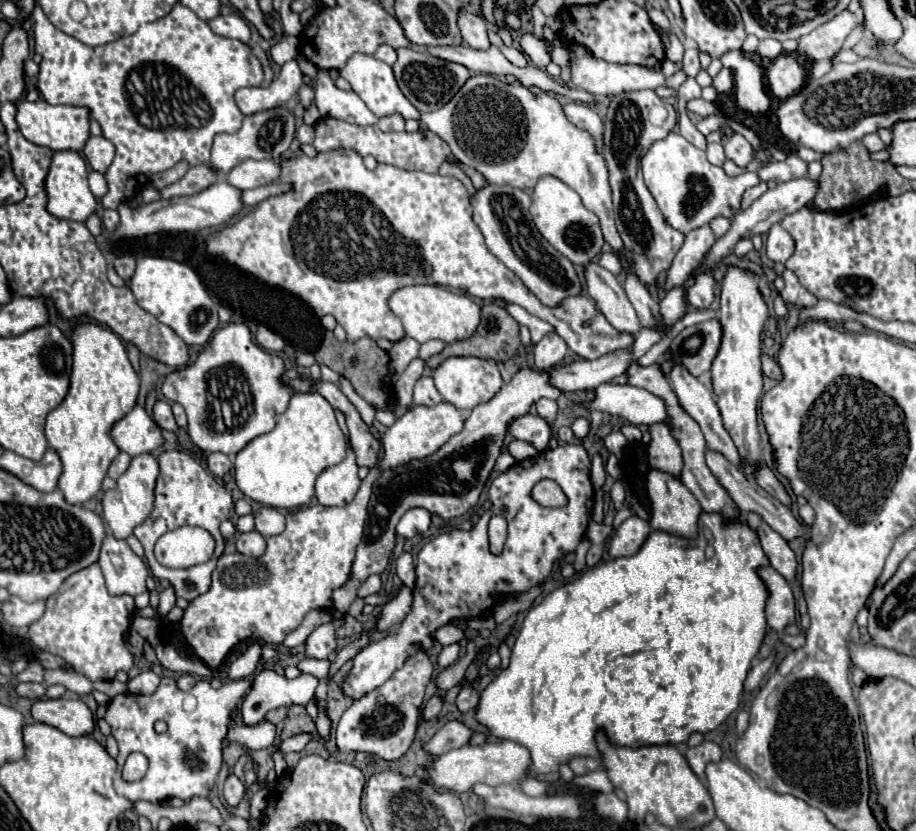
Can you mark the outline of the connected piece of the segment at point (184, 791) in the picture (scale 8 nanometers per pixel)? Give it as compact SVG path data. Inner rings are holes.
M164 677L152 695L120 693L112 697L104 719L118 741L118 769L122 769L126 757L134 751L144 753L150 761L148 773L140 781L126 783L120 775L116 775L116 793L130 801L144 799L150 803L162 803L170 797L180 797L184 801L190 801L192 797L208 797L222 767L222 749L228 727L250 685L252 683L248 679L240 679L226 681L220 689L214 689L208 681L200 679L190 691L180 691L174 679ZM158 719L168 723L168 731L162 735L154 731L154 723Z

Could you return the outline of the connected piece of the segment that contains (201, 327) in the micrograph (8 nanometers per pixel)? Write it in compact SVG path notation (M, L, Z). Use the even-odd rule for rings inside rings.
M140 257L136 273L130 279L130 289L142 309L152 313L160 323L168 325L188 345L206 345L214 329L218 329L218 305L210 299L200 277L184 263L168 257Z

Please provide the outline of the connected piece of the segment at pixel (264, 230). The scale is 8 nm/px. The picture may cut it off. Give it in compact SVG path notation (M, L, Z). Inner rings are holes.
M344 149L318 153L316 157L302 153L294 159L278 161L278 165L282 169L278 181L290 183L292 189L260 201L234 225L210 235L206 239L206 253L210 257L224 259L268 285L298 295L318 317L332 315L336 323L344 327L350 343L362 337L400 341L406 335L404 325L388 307L388 299L392 297L392 291L410 285L440 285L462 289L478 299L516 303L528 313L550 323L568 347L582 359L600 359L600 355L622 351L634 339L634 335L616 331L586 295L564 299L560 307L544 307L544 303L540 303L540 299L536 299L524 283L488 251L484 235L480 235L480 229L472 223L468 191L454 177L404 171L392 165L378 165L370 171L364 167L362 157L356 155L356 151Z

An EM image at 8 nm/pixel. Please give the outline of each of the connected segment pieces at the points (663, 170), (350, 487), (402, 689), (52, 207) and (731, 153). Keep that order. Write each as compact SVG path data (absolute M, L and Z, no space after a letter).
M670 133L666 139L656 141L642 157L642 171L648 191L652 193L666 223L680 233L710 223L714 217L732 217L740 209L742 193L760 183L758 173L744 171L738 177L726 175L720 167L706 159L706 153L688 143L680 133Z
M352 449L342 463L328 467L316 479L316 499L320 505L334 505L342 507L348 505L360 487L358 479L358 465L354 459Z
M416 653L406 661L402 669L398 669L390 681L372 693L364 695L364 699L352 701L352 705L344 711L338 727L336 727L336 745L340 753L370 753L386 761L398 761L410 749L418 723L420 723L420 707L424 703L426 685L432 677L432 663L426 653Z
M56 151L52 157L52 165L46 177L46 195L48 195L48 213L58 219L68 221L86 221L92 213L96 213L96 197L88 187L88 171L80 153L76 151Z
M734 133L734 135L730 135L726 141L724 141L724 151L726 151L726 157L728 159L732 159L738 167L746 167L748 163L750 163L750 159L752 159L752 147L750 147L750 143L742 137L742 135L738 135L738 133Z

